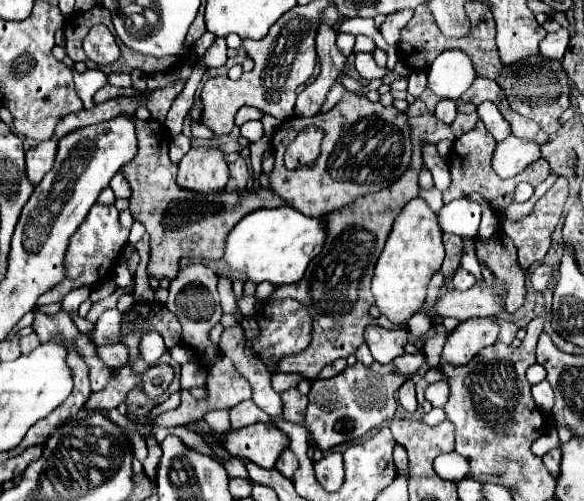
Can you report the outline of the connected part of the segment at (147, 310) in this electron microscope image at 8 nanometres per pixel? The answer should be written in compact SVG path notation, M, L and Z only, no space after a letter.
M135 303L133 309L123 315L121 341L129 347L131 365L137 373L143 373L149 367L143 359L139 359L139 341L143 337L141 333L147 331L157 331L169 349L181 341L181 325L173 313L163 309L159 303Z

